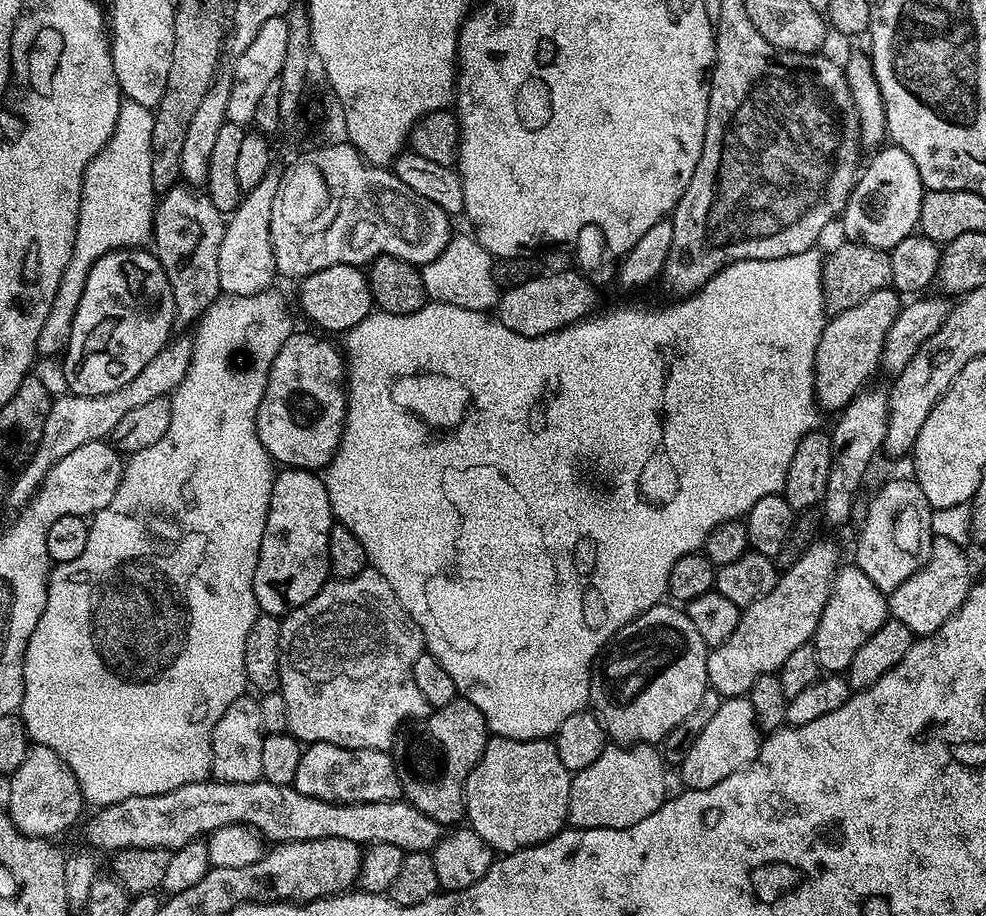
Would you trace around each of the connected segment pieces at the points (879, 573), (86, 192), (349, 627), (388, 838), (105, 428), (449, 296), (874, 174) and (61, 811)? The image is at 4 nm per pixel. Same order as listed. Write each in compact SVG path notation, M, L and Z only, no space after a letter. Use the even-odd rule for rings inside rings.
M912 478L886 481L869 502L860 537L856 540L854 564L866 574L866 578L870 578L870 582L874 582L874 586L878 586L880 592L890 594L929 560L934 539L933 511L926 494L922 494Z
M123 99L114 134L84 172L74 250L63 271L50 313L38 334L36 351L41 357L54 358L67 349L74 314L94 262L120 248L139 247L151 235L156 205L151 173L154 116L155 113L141 103Z
M365 570L354 578L345 580L329 579L327 584L310 598L301 608L296 608L280 621L280 637L278 638L280 647L280 691L284 695L286 702L286 718L288 719L288 732L295 736L297 740L305 745L309 744L337 744L343 748L369 748L383 752L391 749L396 743L398 733L405 727L407 720L411 722L423 722L428 715L434 711L422 698L418 686L414 686L414 658L418 658L421 652L425 651L424 635L422 630L410 618L410 614L398 602L390 582L382 578L382 574Z
M215 778L199 780L178 786L178 790L166 794L126 798L117 804L101 807L97 812L100 813L88 828L88 840L93 849L101 848L109 854L123 852L126 848L175 850L231 824L255 828L268 842L346 838L361 846L398 846L405 854L431 853L442 835L442 825L403 798L365 804L331 804L310 798L294 786L272 784L263 778L254 782L222 782Z
M169 339L163 350L154 354L154 358L150 358L150 362L146 362L146 366L142 366L142 370L138 370L138 374L134 374L134 378L130 378L130 382L126 382L126 386L122 386L110 394L101 396L69 394L55 397L50 406L50 414L46 414L42 438L36 444L36 451L23 465L24 472L17 474L16 481L14 479L11 481L6 501L7 507L19 510L27 506L36 495L36 491L39 490L40 483L46 478L48 471L59 460L66 458L66 454L70 454L70 450L78 450L78 446L86 446L86 442L111 437L114 426L118 426L118 422L122 422L122 417L125 414L130 414L130 410L135 410L137 406L151 402L153 398L162 398L175 392L182 382L182 378L186 378L186 370L192 361L191 339L176 339Z
M456 234L438 258L423 265L420 277L433 301L462 306L466 310L488 312L495 309L498 303L498 287L496 288L496 280L492 277L492 263L492 253L487 252L471 235Z
M884 146L868 165L863 165L856 185L848 196L842 213L844 232L849 241L890 250L902 242L902 238L913 235L920 223L922 198L926 191L918 166L906 154L906 150L895 146Z
M32 744L26 758L22 758L22 766L11 773L8 784L8 817L14 822L19 832L27 836L41 838L56 838L59 832L64 832L80 816L80 811L86 808L84 795L80 793L78 778L66 766L54 750L41 744Z

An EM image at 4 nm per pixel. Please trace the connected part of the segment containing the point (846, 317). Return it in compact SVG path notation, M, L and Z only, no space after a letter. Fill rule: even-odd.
M889 286L870 294L866 302L858 302L858 306L850 306L850 310L835 313L825 323L814 358L816 402L825 413L839 413L878 372L886 333L890 331L890 326L894 326L894 318L901 307L901 297L895 288Z

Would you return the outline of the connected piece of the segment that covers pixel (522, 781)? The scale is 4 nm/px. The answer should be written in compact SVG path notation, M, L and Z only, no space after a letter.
M492 736L464 787L467 823L497 853L507 854L546 842L568 824L572 776L562 766L551 739L515 740Z

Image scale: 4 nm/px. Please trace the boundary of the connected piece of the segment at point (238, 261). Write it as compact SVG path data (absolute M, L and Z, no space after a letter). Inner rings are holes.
M269 170L266 178L254 186L241 199L240 204L227 217L222 246L218 250L218 278L221 293L245 296L269 291L273 287L272 276L277 275L270 242L270 210L274 206L274 194L278 194L280 176Z

